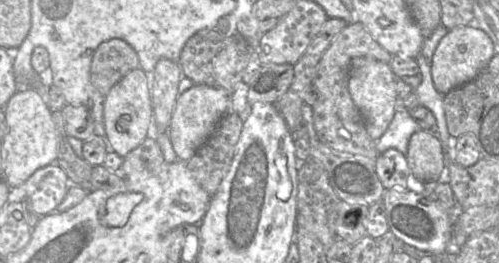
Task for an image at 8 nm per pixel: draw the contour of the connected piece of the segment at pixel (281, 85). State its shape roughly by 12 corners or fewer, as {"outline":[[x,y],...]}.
{"outline":[[261,64],[248,105],[275,104],[288,91],[292,64]]}

